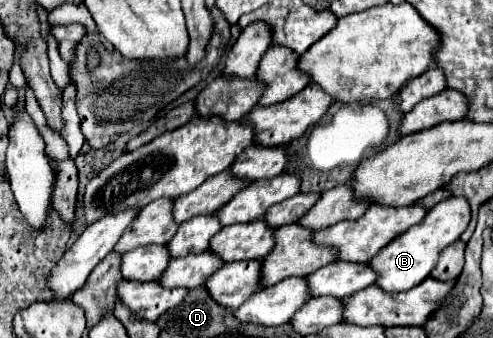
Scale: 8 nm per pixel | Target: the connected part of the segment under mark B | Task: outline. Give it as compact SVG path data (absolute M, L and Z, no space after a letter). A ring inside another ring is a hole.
M450 197L436 203L418 225L410 227L408 231L404 231L404 235L388 243L388 247L380 249L378 255L374 255L374 259L368 263L372 271L376 271L378 275L376 285L388 293L400 293L422 283L436 267L440 251L450 243L454 243L464 233L468 221L470 221L470 207L464 197Z

